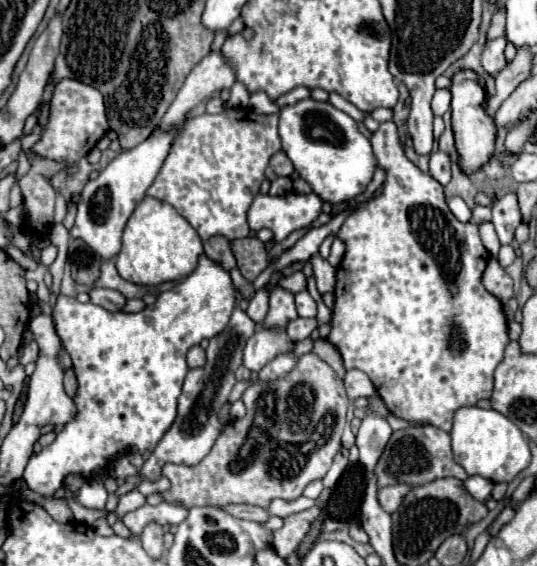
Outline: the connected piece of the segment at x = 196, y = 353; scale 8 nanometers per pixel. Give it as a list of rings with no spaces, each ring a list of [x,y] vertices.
[[[200,345],[192,347],[188,351],[188,367],[196,369],[196,367],[204,367],[204,365],[206,365],[206,353],[204,353],[204,349]]]

